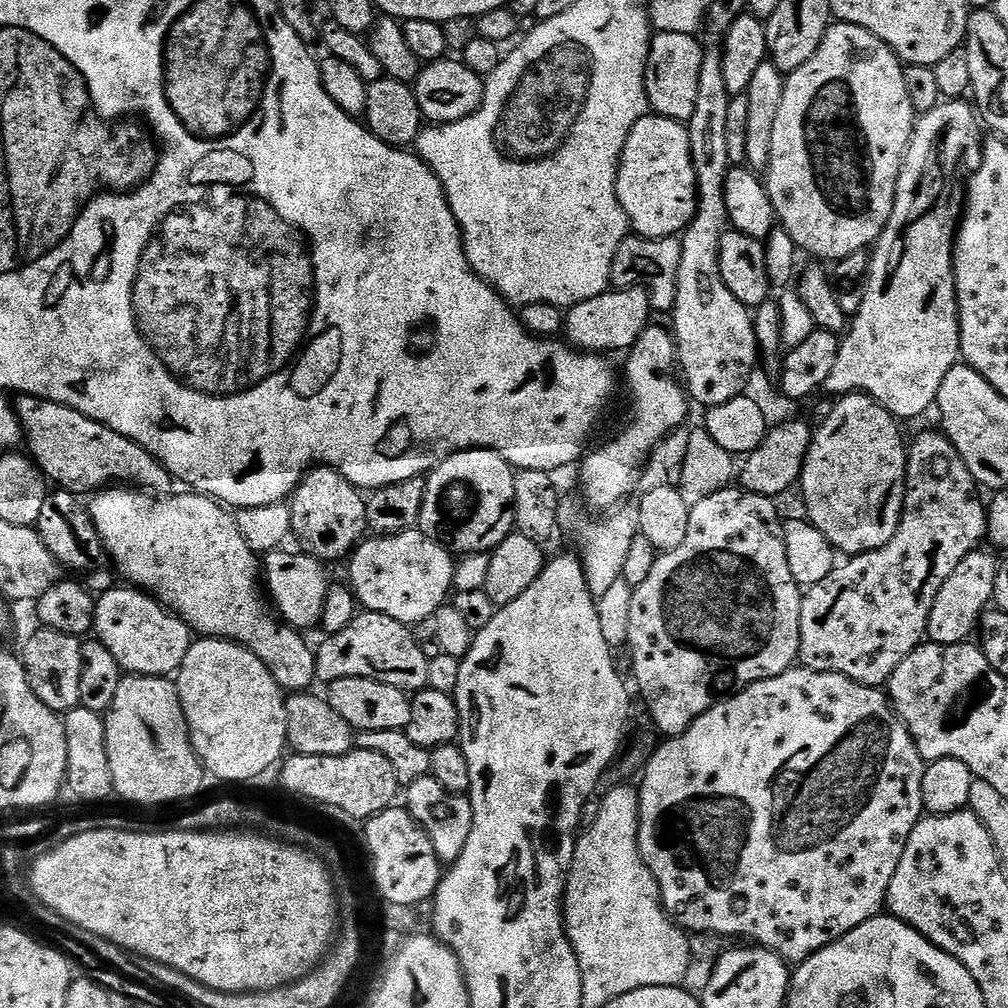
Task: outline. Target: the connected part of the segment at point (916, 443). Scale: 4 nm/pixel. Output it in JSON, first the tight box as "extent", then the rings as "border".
{"extent":[798,431,988,686],"border":[[[935,431],[920,432],[913,440],[911,437],[910,443],[907,445],[908,473],[904,479],[904,513],[894,538],[890,538],[890,542],[886,542],[886,546],[882,546],[878,550],[863,552],[860,556],[853,556],[837,563],[836,569],[826,578],[822,578],[822,582],[818,582],[803,593],[800,601],[800,655],[798,657],[799,663],[803,667],[815,672],[837,672],[859,684],[865,684],[867,680],[876,680],[881,686],[887,685],[894,670],[898,670],[898,666],[902,666],[902,662],[915,648],[919,648],[921,644],[925,643],[930,610],[934,606],[934,598],[938,598],[938,590],[942,590],[946,578],[950,578],[950,574],[954,574],[954,570],[958,570],[958,562],[962,562],[962,558],[977,551],[979,544],[976,543],[985,539],[988,529],[988,514],[985,501],[980,501],[979,494],[981,495],[981,493],[978,491],[976,479],[970,474],[966,462],[962,462],[962,454],[958,454],[958,450],[954,450],[954,446],[943,431]]]}

